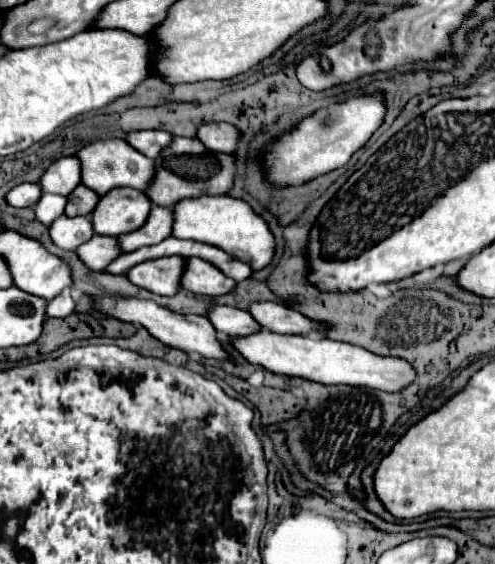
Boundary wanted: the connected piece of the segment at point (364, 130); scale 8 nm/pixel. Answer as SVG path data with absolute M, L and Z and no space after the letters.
M381 95L369 97L351 97L345 103L331 105L327 109L315 111L311 117L305 117L297 129L283 135L273 147L265 153L267 177L273 185L301 185L319 175L325 175L333 169L347 165L351 155L361 149L369 137L383 123L385 105Z

